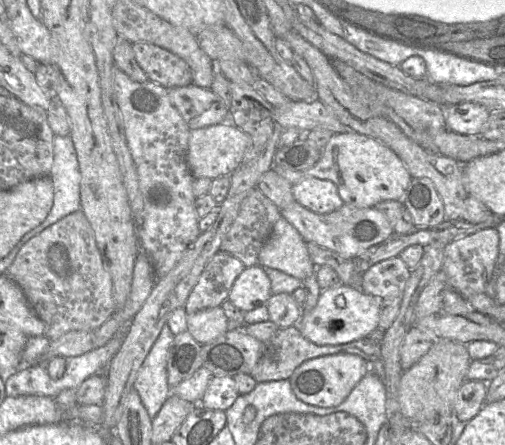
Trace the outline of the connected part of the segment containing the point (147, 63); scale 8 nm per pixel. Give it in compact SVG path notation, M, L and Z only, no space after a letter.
M132 44L136 61L148 80L166 89L192 84L192 72L182 58L153 44Z

